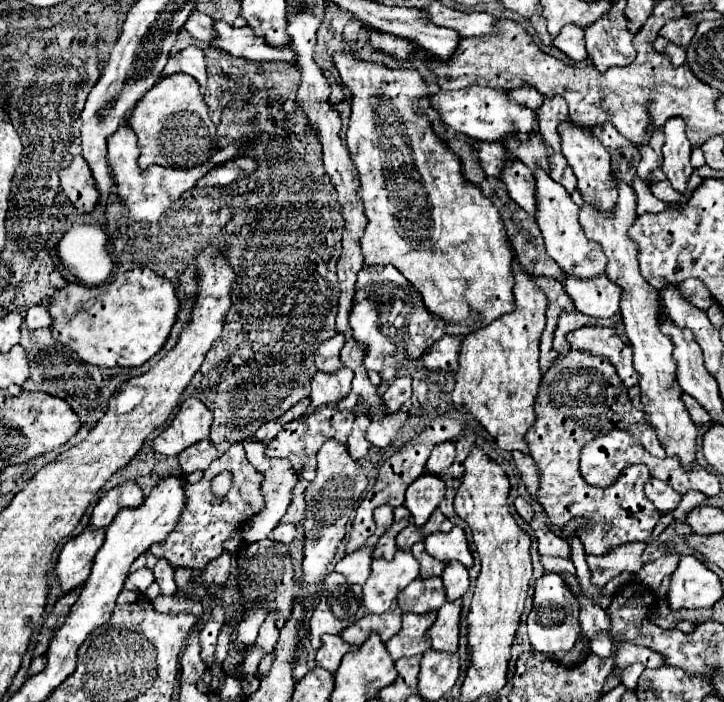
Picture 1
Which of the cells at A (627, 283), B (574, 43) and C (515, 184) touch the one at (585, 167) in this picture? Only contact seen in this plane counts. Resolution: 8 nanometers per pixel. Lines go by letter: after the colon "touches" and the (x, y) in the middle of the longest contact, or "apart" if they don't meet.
A: touches (615, 206)
B: apart
C: apart

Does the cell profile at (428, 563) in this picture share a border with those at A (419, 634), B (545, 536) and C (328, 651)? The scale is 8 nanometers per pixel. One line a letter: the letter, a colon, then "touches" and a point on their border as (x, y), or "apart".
A: apart
B: apart
C: apart

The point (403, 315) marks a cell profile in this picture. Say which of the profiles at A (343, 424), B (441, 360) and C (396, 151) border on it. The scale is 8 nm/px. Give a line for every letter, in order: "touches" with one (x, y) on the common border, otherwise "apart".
A: apart
B: touches (428, 347)
C: touches (413, 287)

